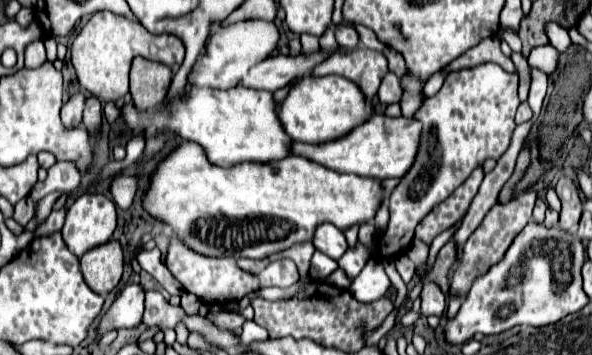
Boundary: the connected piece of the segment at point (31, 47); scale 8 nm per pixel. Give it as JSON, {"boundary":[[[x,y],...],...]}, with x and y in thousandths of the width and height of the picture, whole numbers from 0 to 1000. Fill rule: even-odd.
{"boundary":[[[57,113],[54,124],[47,124],[41,163],[44,163],[44,192],[61,192],[61,186],[74,180],[78,158],[64,158],[64,113]]]}

